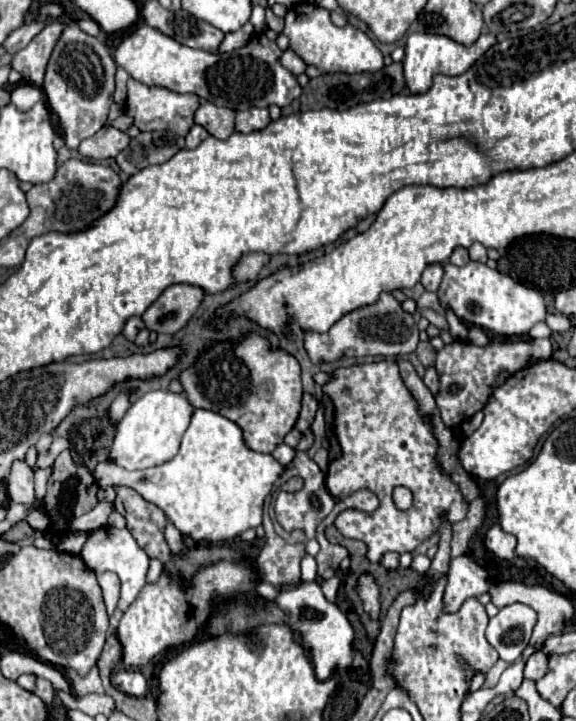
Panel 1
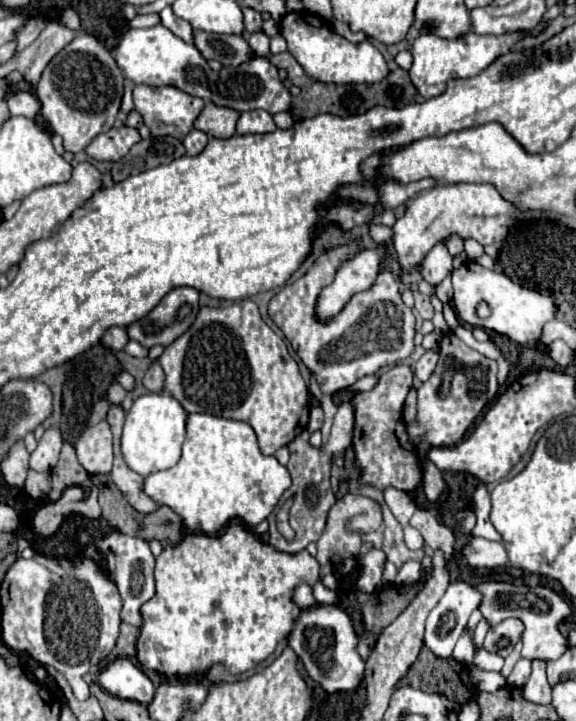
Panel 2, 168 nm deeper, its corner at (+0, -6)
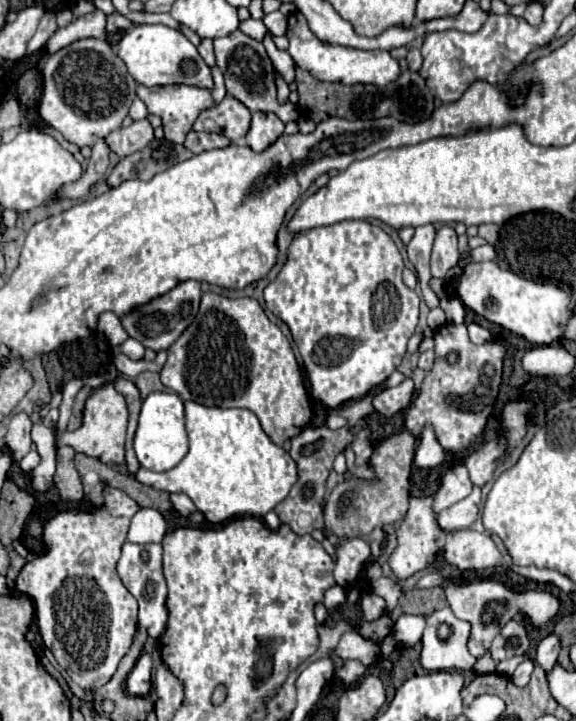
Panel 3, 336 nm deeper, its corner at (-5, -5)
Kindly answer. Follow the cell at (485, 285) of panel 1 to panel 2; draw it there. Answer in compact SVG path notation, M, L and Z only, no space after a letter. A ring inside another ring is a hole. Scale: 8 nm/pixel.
M464 262L458 270L452 272L452 284L454 284L454 298L452 304L458 312L458 318L474 328L484 328L498 332L518 344L534 344L540 340L542 326L554 318L554 302L548 296L542 296L536 290L522 288L514 284L508 276L498 274L494 270L486 270L476 262ZM480 302L486 302L490 308L488 318L478 318L476 306Z

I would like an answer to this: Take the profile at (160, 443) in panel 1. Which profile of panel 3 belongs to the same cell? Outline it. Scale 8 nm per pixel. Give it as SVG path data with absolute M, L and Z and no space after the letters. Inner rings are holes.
M151 393L141 407L139 427L135 433L135 453L141 467L151 471L169 471L187 455L187 431L183 401L175 393Z

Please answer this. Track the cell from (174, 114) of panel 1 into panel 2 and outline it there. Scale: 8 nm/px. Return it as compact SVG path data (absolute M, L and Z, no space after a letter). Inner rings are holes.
M136 86L134 88L134 106L136 106L136 112L144 118L144 124L148 126L152 136L174 136L178 140L184 140L184 136L194 128L192 124L204 106L204 100L194 98L174 86L162 86L162 88Z

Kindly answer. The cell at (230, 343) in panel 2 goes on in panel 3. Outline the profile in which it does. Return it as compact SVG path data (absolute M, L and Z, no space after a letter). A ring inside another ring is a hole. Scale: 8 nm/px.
M203 293L199 313L195 315L191 327L167 349L167 363L161 371L161 383L173 389L183 401L197 401L201 405L219 405L219 407L241 407L251 409L261 421L263 431L275 441L283 443L285 439L295 437L311 419L311 407L307 391L303 387L303 375L293 355L293 349L281 329L273 325L257 299L241 297L229 299L219 293Z

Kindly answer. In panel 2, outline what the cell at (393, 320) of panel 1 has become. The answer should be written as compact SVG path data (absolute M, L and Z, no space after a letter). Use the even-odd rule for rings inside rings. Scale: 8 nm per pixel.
M356 244L336 248L318 258L318 262L298 282L284 286L268 306L270 318L284 332L292 348L318 380L322 392L334 394L362 376L378 372L382 366L394 366L414 352L414 314L402 302L398 280L388 270L382 270L376 284L352 296L344 310L330 322L320 322L314 314L318 292L332 282L340 262L358 252Z

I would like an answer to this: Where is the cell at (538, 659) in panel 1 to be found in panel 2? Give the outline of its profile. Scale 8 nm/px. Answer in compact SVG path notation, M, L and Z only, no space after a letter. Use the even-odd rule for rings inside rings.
M522 658L522 660L514 666L512 674L508 676L508 684L514 686L514 688L522 688L522 686L526 684L526 680L530 678L530 664L532 664L530 660Z

